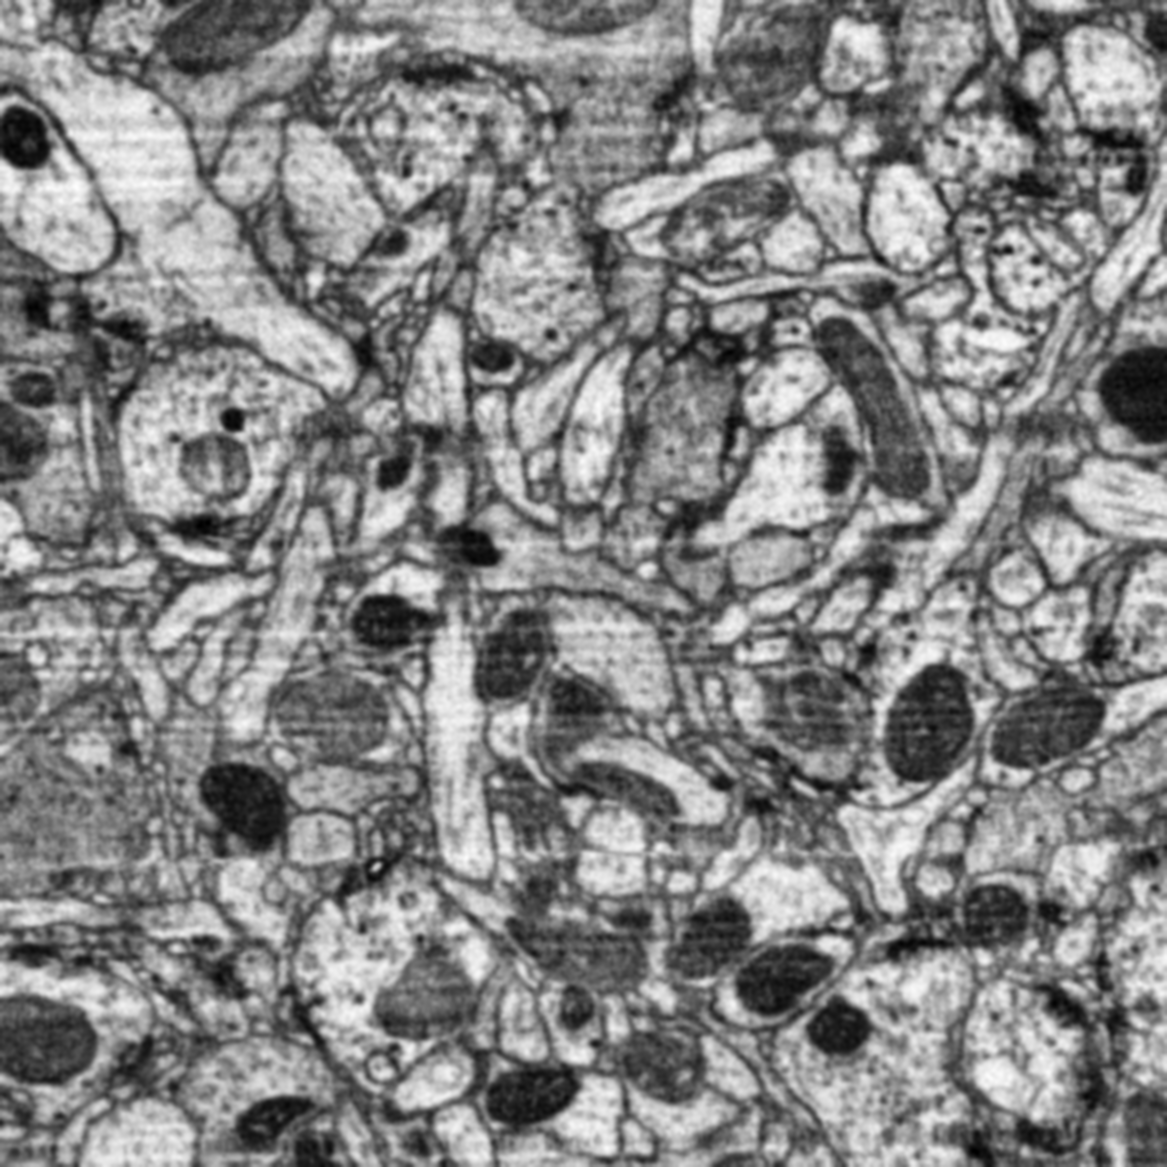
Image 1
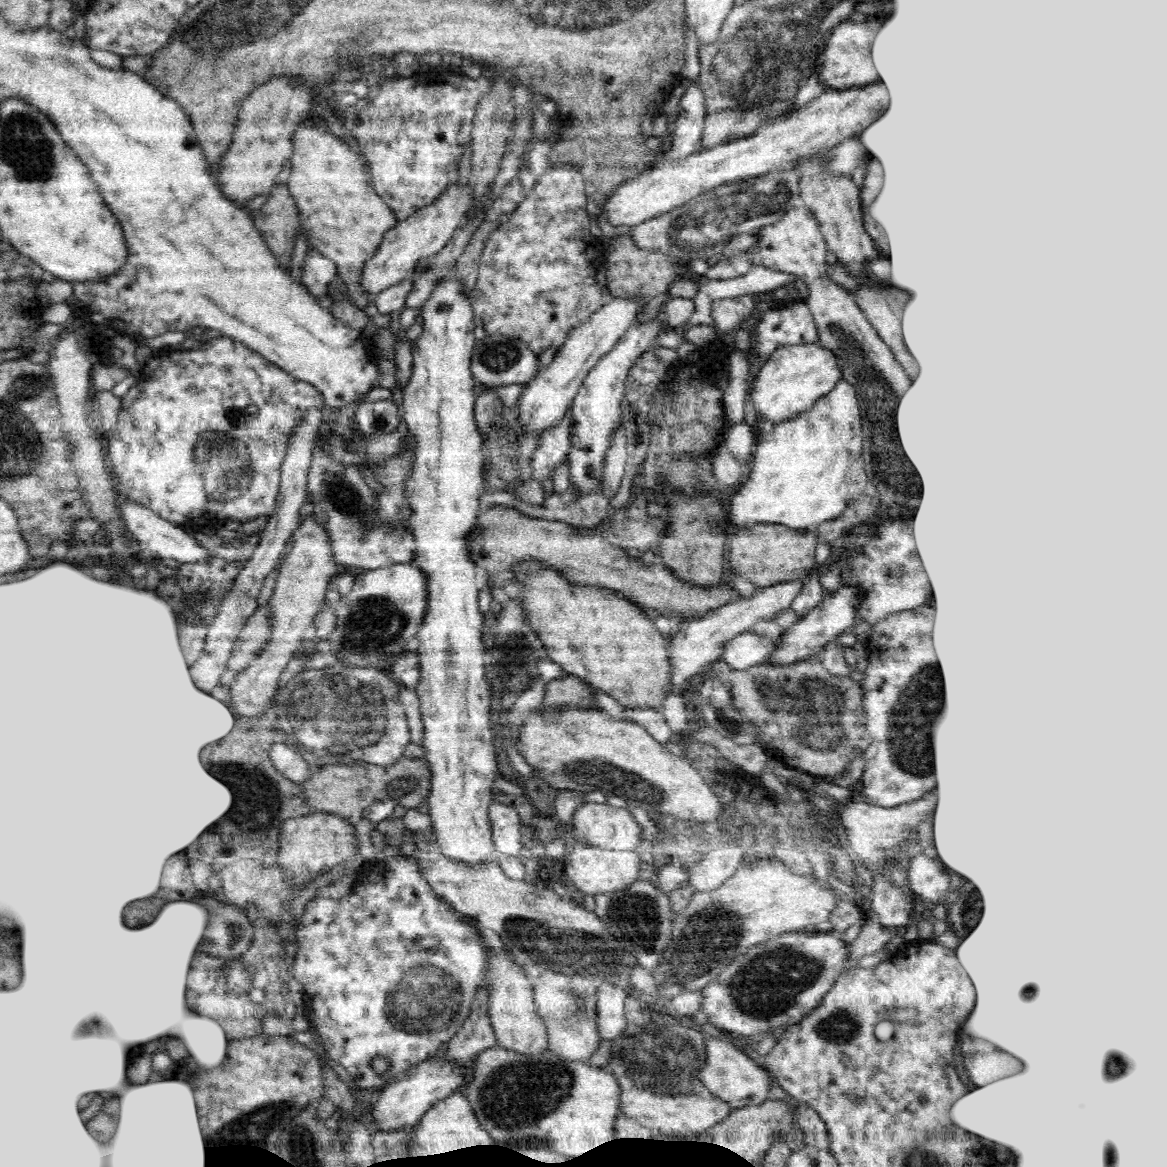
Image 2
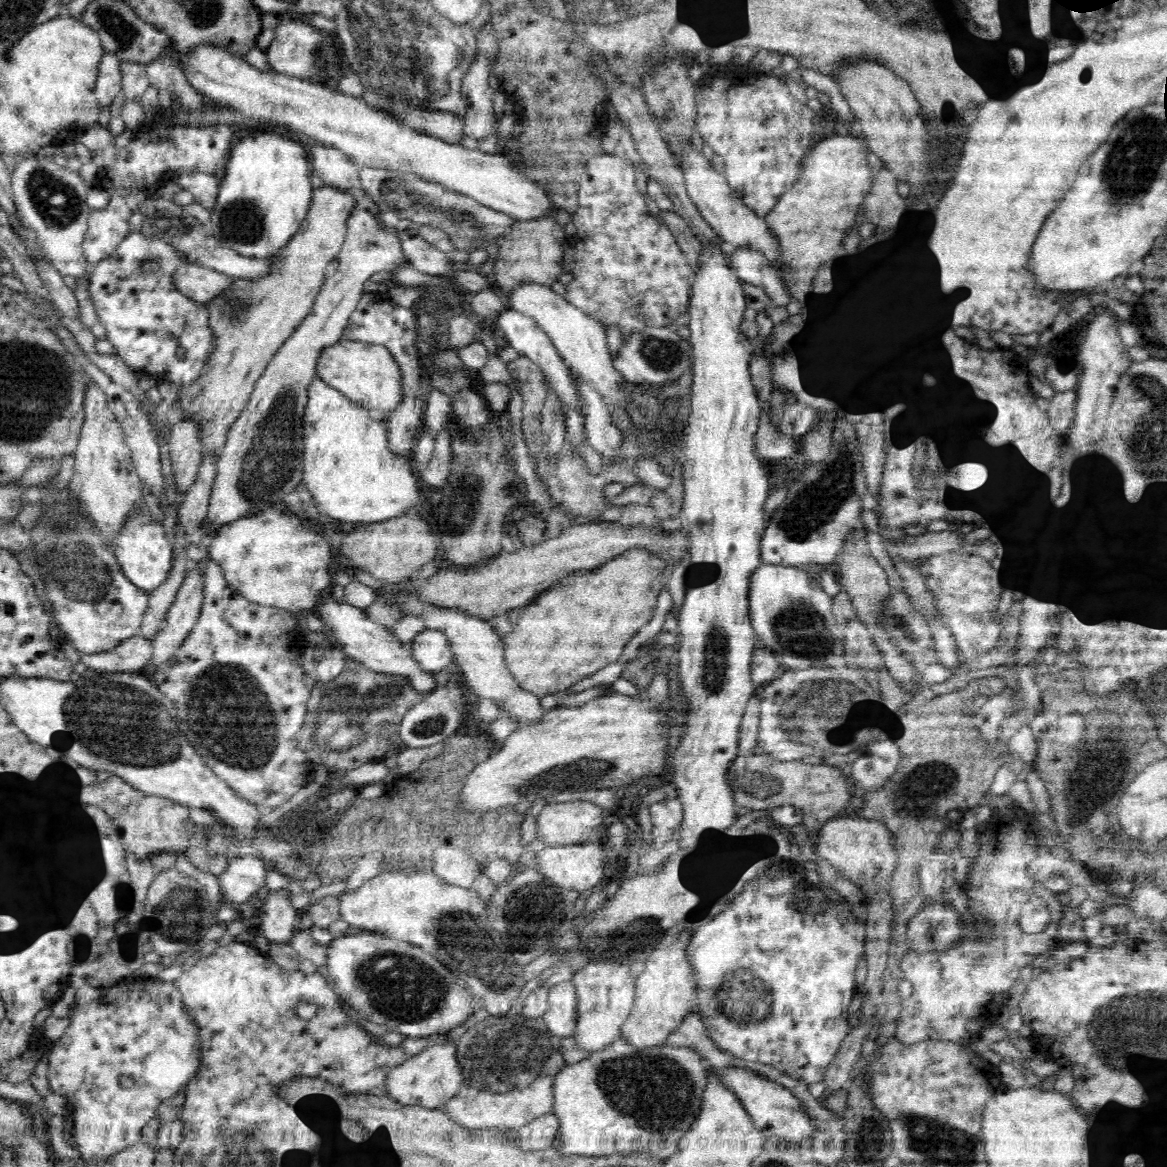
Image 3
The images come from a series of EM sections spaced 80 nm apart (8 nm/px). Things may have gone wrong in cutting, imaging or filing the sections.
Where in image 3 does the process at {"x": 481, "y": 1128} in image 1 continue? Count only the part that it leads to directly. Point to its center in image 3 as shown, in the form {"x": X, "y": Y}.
{"x": 712, "y": 1163}

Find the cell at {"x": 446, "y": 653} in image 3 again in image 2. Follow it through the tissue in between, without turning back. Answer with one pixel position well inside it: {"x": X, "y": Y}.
{"x": 747, "y": 650}

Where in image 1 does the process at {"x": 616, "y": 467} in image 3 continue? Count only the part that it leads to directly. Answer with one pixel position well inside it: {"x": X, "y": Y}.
{"x": 578, "y": 534}

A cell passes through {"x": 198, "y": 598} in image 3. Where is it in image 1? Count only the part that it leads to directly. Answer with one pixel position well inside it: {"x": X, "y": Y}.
{"x": 1016, "y": 677}

